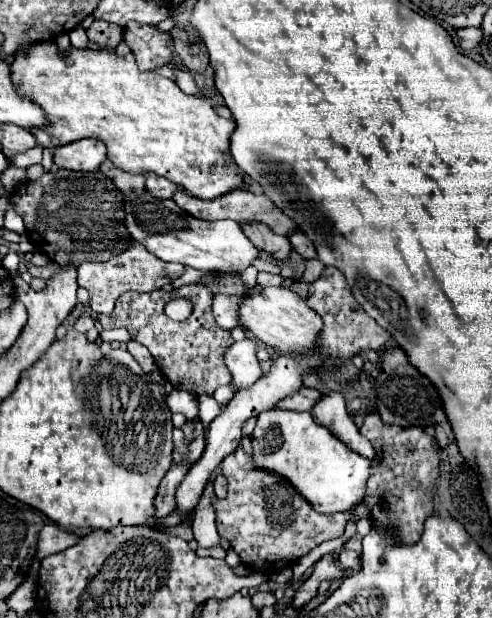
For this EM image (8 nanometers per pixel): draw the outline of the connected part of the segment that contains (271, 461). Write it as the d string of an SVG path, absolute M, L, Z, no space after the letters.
M282 409L260 413L252 433L252 449L256 469L280 473L280 477L284 477L306 501L310 501L316 513L328 515L336 511L350 511L364 499L372 461L348 449L322 425L316 425L310 413Z

